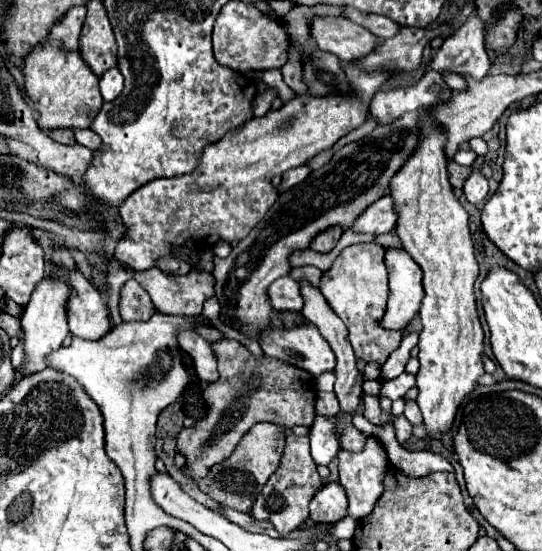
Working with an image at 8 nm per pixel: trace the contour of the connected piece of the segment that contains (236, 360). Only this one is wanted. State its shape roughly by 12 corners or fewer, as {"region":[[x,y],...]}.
{"region":[[212,344],[208,414],[178,436],[202,478],[258,422],[312,426],[316,378]]}

